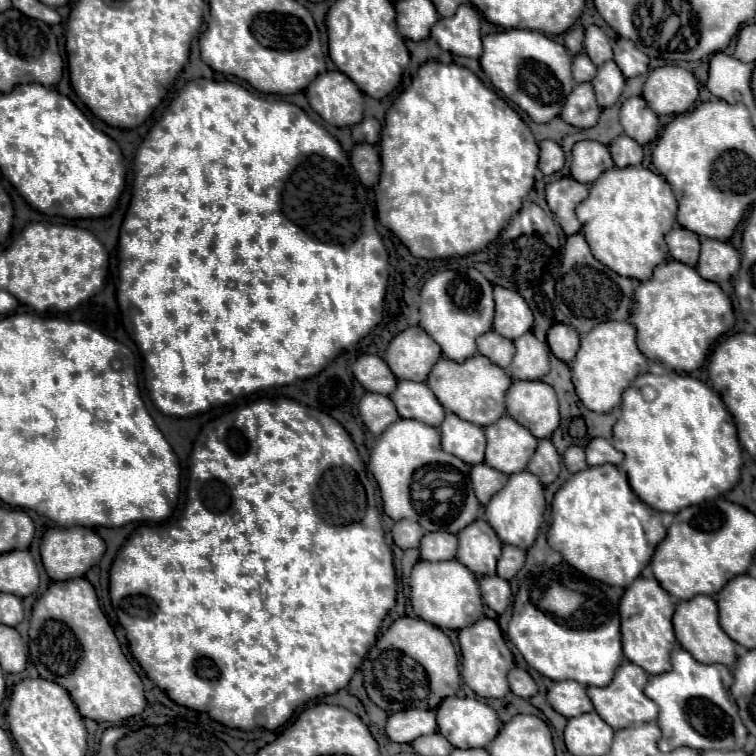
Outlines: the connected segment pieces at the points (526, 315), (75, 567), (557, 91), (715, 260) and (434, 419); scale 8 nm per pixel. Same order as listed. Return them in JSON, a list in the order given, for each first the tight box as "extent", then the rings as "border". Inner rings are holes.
[{"extent":[492,285,534,339],"border":[[[496,285],[494,301],[496,301],[496,315],[492,329],[496,333],[508,339],[516,339],[526,331],[530,331],[534,323],[534,315],[518,291]]]},{"extent":[40,527,106,581],"border":[[[52,527],[44,533],[42,545],[40,545],[40,555],[42,555],[42,565],[46,569],[46,573],[54,579],[54,581],[66,581],[66,579],[74,579],[74,577],[84,577],[86,571],[96,565],[102,555],[106,551],[104,541],[100,539],[100,535],[90,529],[90,527]]]},{"extent":[480,29,574,123],"border":[[[506,29],[482,37],[484,53],[480,65],[492,85],[512,103],[530,115],[536,123],[548,123],[560,115],[566,97],[572,93],[574,79],[570,71],[572,55],[564,45],[530,29]]]},{"extent":[696,239,740,283],"border":[[[702,239],[700,261],[696,271],[714,283],[728,281],[740,267],[740,255],[728,241]]]},{"extent":[390,379,444,427],"border":[[[400,379],[396,391],[390,397],[404,419],[418,419],[432,427],[438,427],[444,421],[444,407],[426,383]]]}]

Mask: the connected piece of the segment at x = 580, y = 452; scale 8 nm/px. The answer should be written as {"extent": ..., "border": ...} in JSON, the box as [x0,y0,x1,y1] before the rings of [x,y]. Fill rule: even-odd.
{"extent":[564,445,588,473],"border":[[[578,445],[568,447],[566,453],[564,453],[564,463],[566,463],[566,469],[570,473],[578,473],[578,471],[586,469],[588,463],[586,463],[586,457],[584,457],[584,449],[578,447]]]}

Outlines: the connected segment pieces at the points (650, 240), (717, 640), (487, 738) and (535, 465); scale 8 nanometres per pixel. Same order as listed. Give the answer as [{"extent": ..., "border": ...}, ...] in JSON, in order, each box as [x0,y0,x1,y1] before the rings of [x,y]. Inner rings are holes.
[{"extent":[576,167,676,281],"border":[[[624,167],[604,171],[592,185],[590,195],[576,207],[582,221],[582,233],[592,255],[620,273],[622,277],[646,281],[656,265],[668,255],[664,235],[676,221],[676,197],[668,181],[646,167]]]},{"extent":[674,595,736,665],"border":[[[696,595],[688,601],[680,601],[676,605],[676,613],[674,613],[674,633],[676,639],[680,641],[680,645],[684,649],[688,649],[688,653],[692,653],[692,657],[696,657],[696,661],[700,663],[722,663],[722,665],[732,665],[736,661],[736,653],[734,653],[734,641],[722,631],[720,623],[718,623],[718,605],[710,595]]]},{"extent":[436,697,500,749],"border":[[[446,697],[436,709],[438,733],[444,733],[458,749],[486,747],[500,731],[500,719],[484,701],[470,697]]]},{"extent":[528,439,560,485],"border":[[[550,439],[538,441],[538,449],[528,463],[528,471],[540,477],[542,485],[550,485],[560,473],[560,455]]]}]

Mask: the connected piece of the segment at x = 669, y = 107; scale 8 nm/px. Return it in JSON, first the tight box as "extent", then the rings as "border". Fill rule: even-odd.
{"extent":[642,65,698,115],"border":[[[664,65],[648,75],[642,97],[656,115],[686,113],[698,99],[698,81],[684,67]]]}

